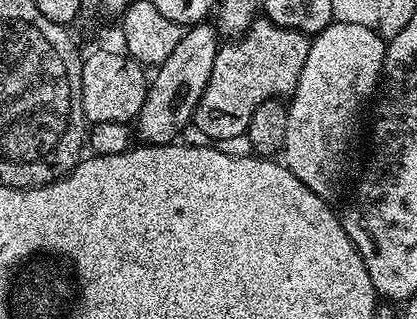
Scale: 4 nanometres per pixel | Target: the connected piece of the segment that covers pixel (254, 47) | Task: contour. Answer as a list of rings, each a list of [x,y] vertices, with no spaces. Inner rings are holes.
[[[265,16],[255,18],[241,38],[219,45],[208,88],[204,88],[204,96],[194,109],[192,122],[212,139],[245,134],[252,112],[264,100],[293,95],[300,72],[304,72],[309,47],[310,38],[300,31],[284,28]]]

